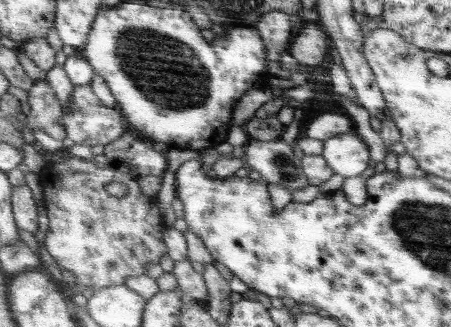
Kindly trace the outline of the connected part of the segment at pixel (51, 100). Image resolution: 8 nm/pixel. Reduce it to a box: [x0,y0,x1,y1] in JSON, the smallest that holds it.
[24,80,66,140]

